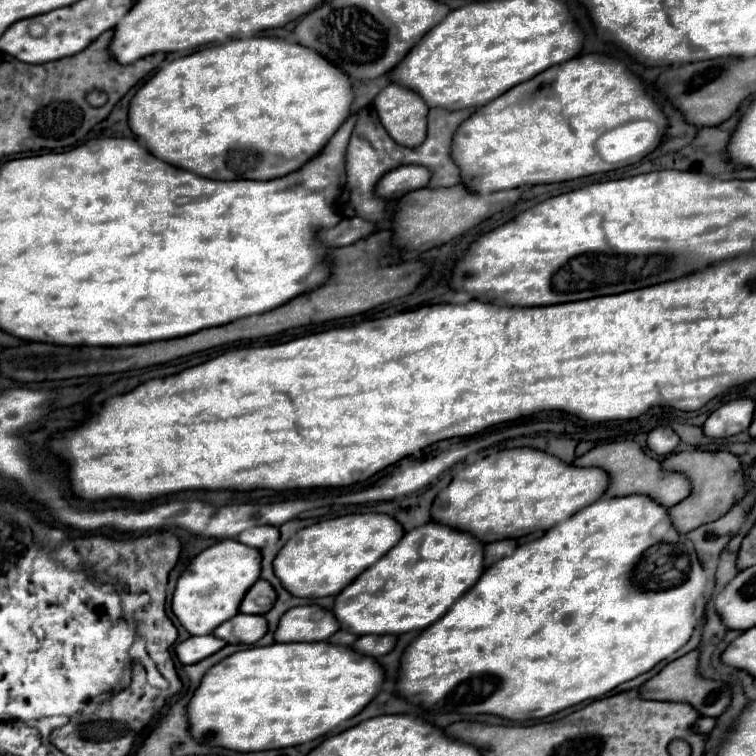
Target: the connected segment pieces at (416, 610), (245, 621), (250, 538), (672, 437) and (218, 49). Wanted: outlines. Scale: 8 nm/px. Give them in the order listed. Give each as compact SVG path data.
M433 520L409 530L401 542L391 548L379 562L369 566L355 582L351 582L335 600L333 612L341 622L341 630L353 634L405 634L413 630L423 630L437 622L467 590L475 586L483 574L485 546L473 534L451 528L447 524L435 524Z
M237 614L233 616L229 622L223 622L213 634L221 640L225 640L227 644L255 644L257 640L261 640L267 632L267 620L265 616L259 614Z
M255 526L255 528L249 528L245 532L241 532L237 536L239 542L243 542L245 546L251 546L251 548L263 548L267 544L275 544L279 540L279 528L275 526Z
M657 426L657 428L653 428L653 430L649 432L647 444L649 444L649 448L651 448L655 454L663 456L663 454L673 452L673 448L679 444L679 436L677 436L677 432L675 432L673 428L669 428L669 426Z
M253 36L201 48L163 66L131 100L129 126L153 154L183 170L213 180L271 180L301 168L319 154L351 116L353 98L349 74L317 50L281 38Z

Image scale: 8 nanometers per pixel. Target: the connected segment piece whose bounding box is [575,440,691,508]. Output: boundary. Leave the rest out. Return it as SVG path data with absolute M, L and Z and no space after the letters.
M635 440L599 444L599 446L591 448L587 454L583 454L581 458L577 458L575 464L577 466L599 466L609 474L611 482L609 482L605 496L627 496L627 494L641 492L651 498L657 498L657 502L663 504L665 508L671 508L677 502L685 500L685 496L689 496L689 492L691 492L691 482L685 474L679 474L673 470L663 470L661 462L655 460L653 456L649 456Z

